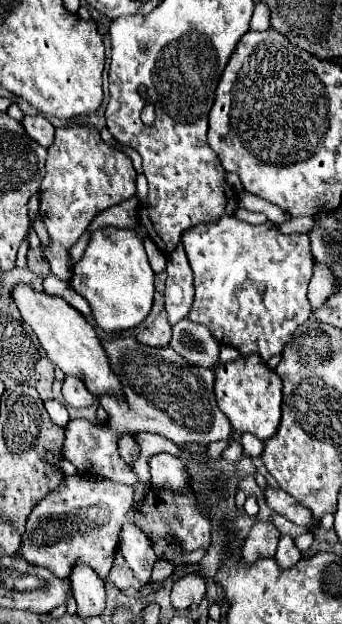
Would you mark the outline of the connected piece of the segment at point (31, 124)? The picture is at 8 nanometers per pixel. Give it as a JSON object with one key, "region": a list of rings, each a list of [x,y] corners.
{"region":[[[34,115],[34,117],[24,117],[22,121],[26,133],[38,141],[42,147],[48,147],[54,139],[54,125],[44,117],[44,115]]]}

